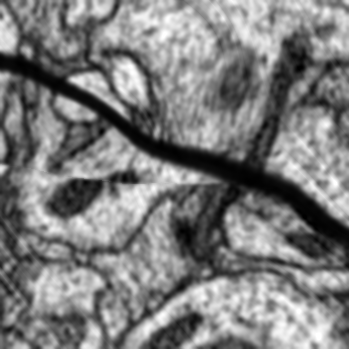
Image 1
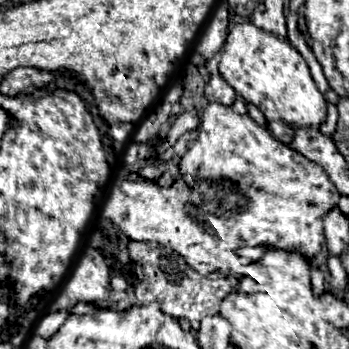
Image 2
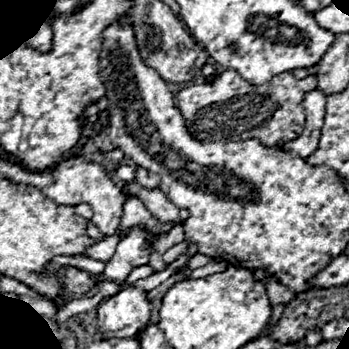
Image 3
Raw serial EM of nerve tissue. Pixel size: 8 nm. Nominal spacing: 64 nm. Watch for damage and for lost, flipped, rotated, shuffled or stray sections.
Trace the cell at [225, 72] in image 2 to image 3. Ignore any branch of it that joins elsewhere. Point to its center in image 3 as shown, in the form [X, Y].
[202, 316]

